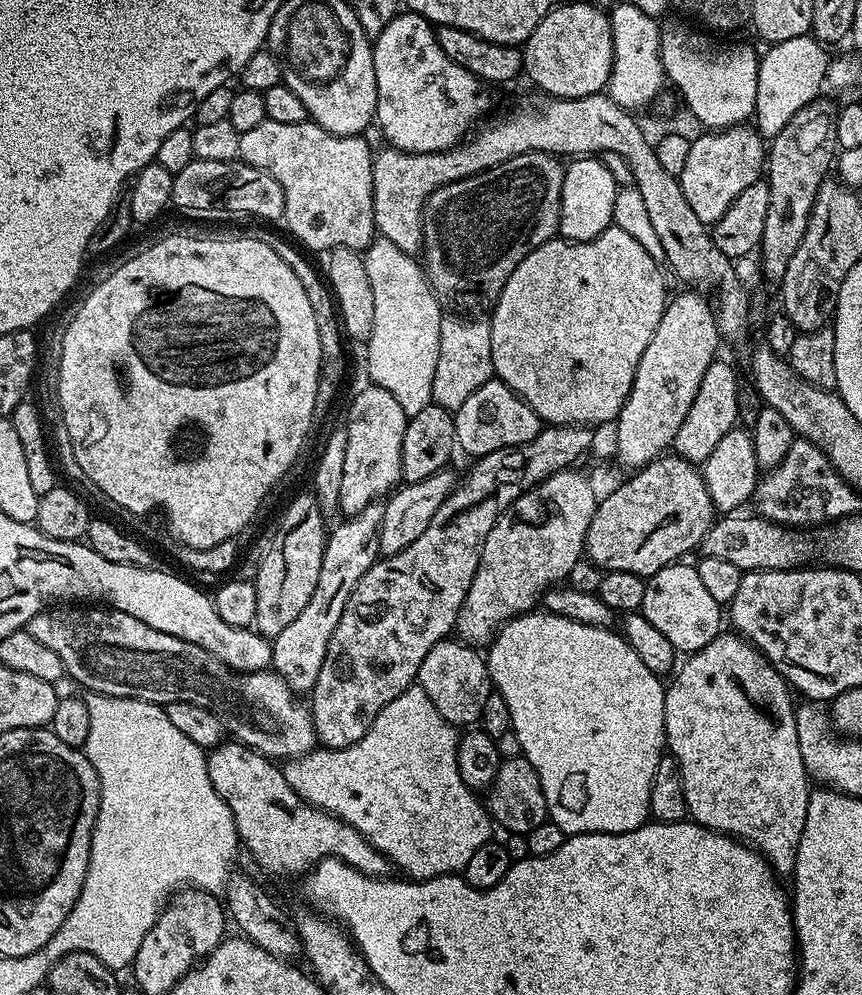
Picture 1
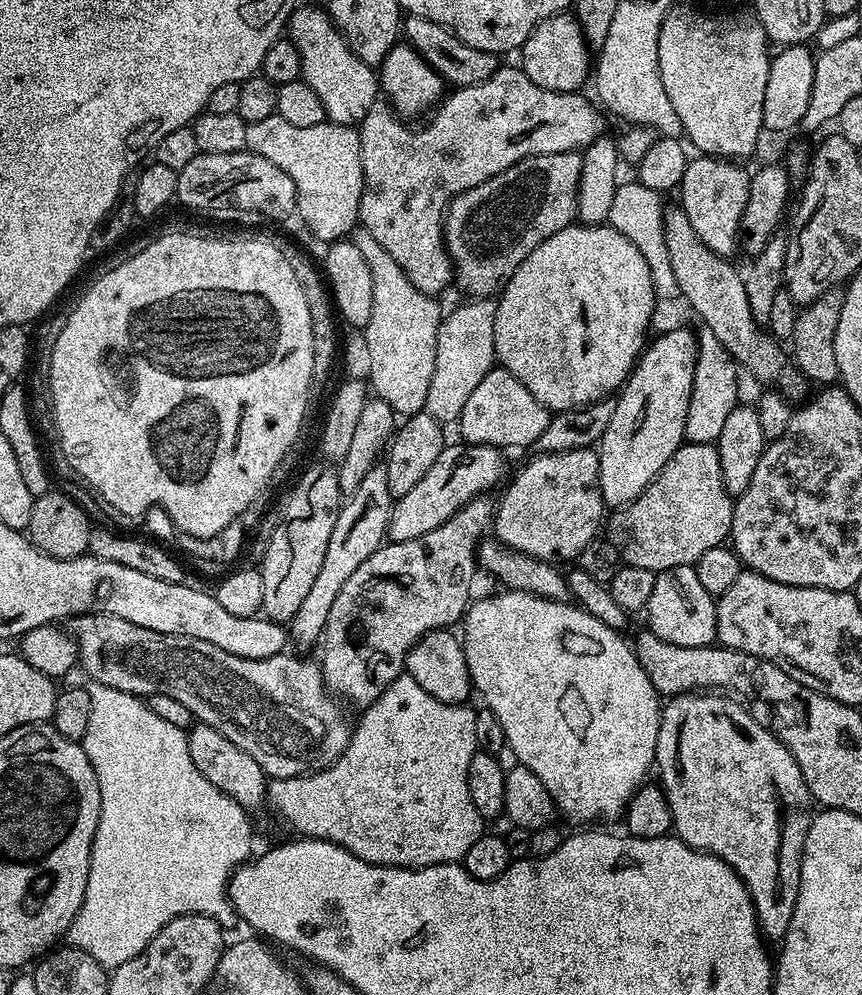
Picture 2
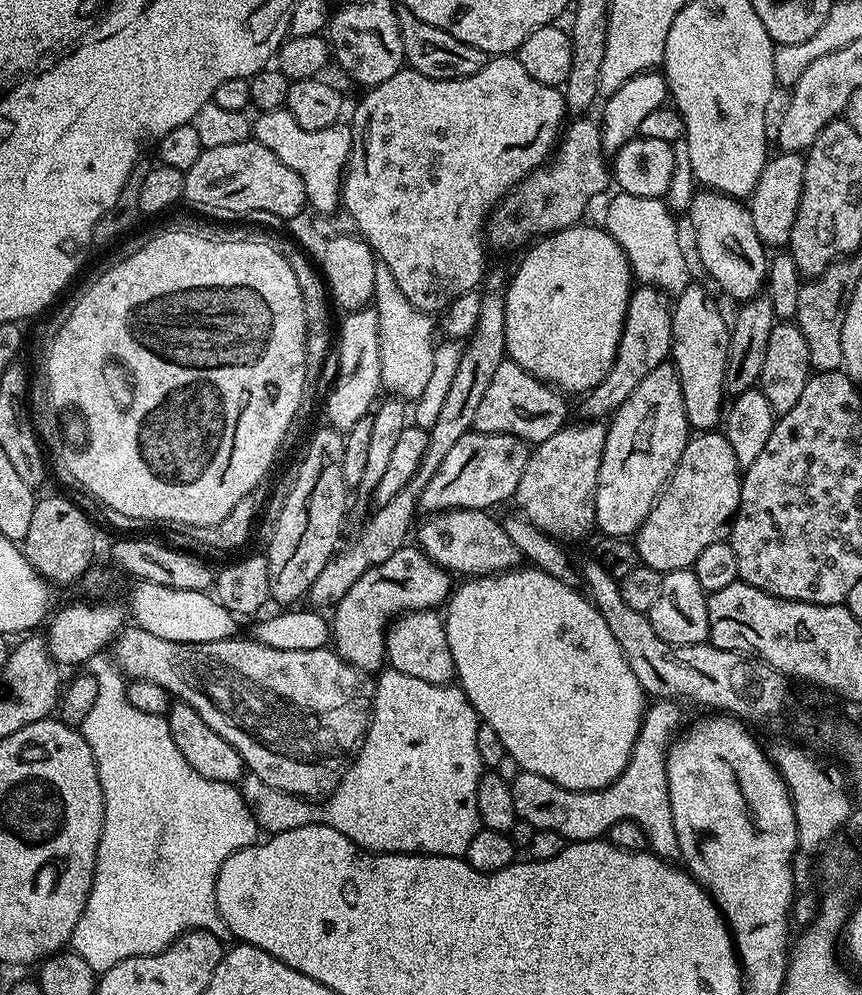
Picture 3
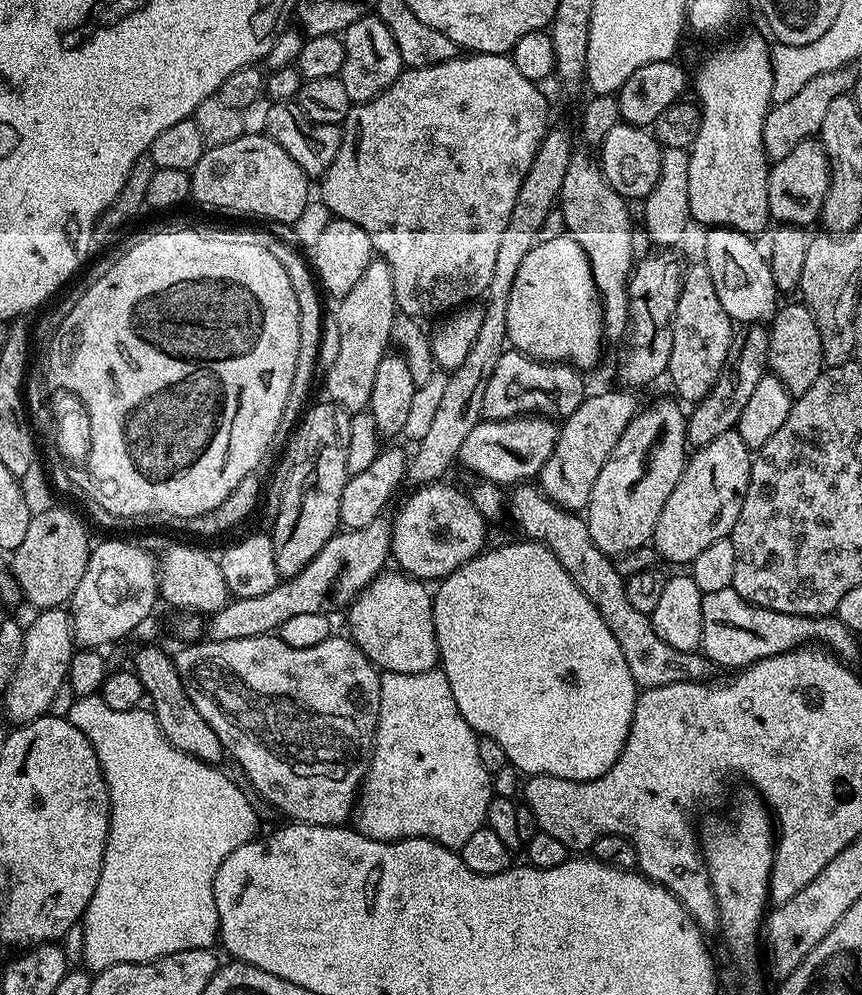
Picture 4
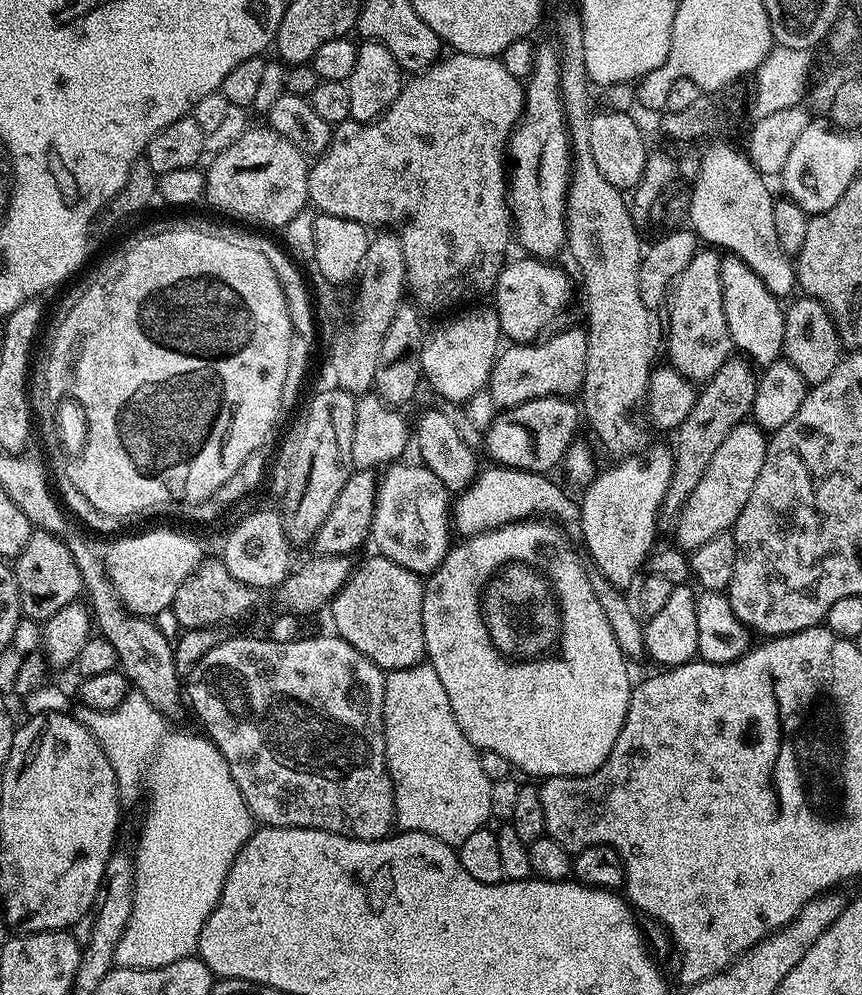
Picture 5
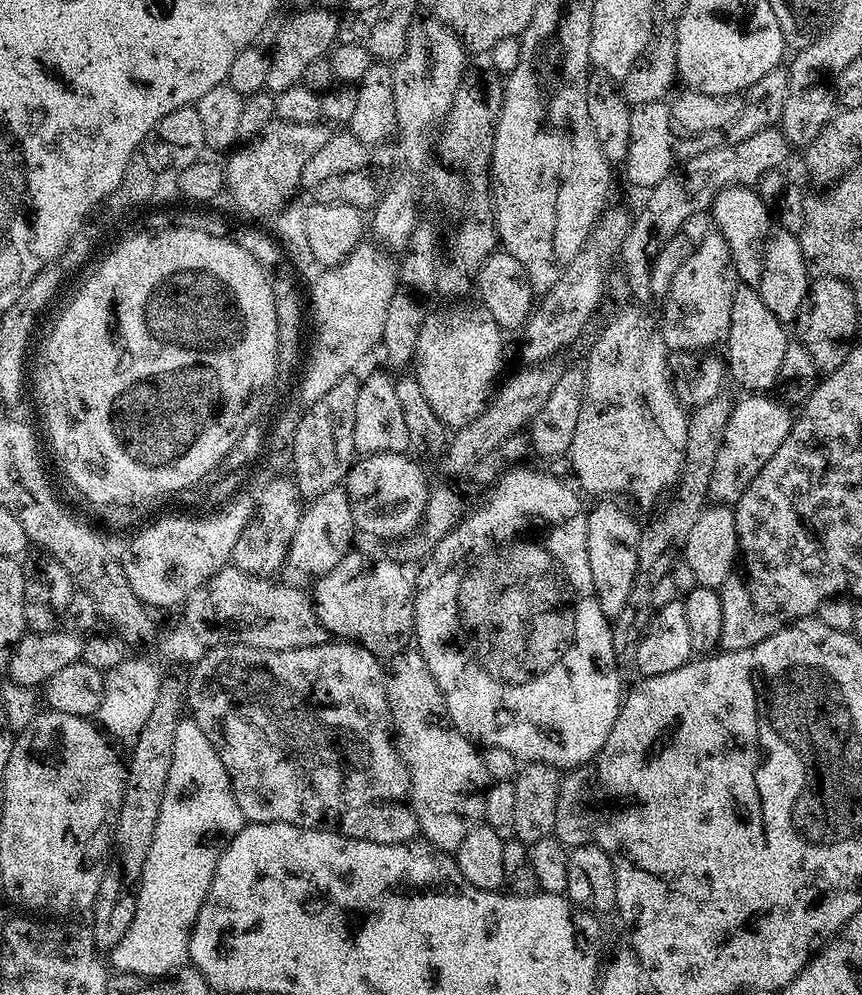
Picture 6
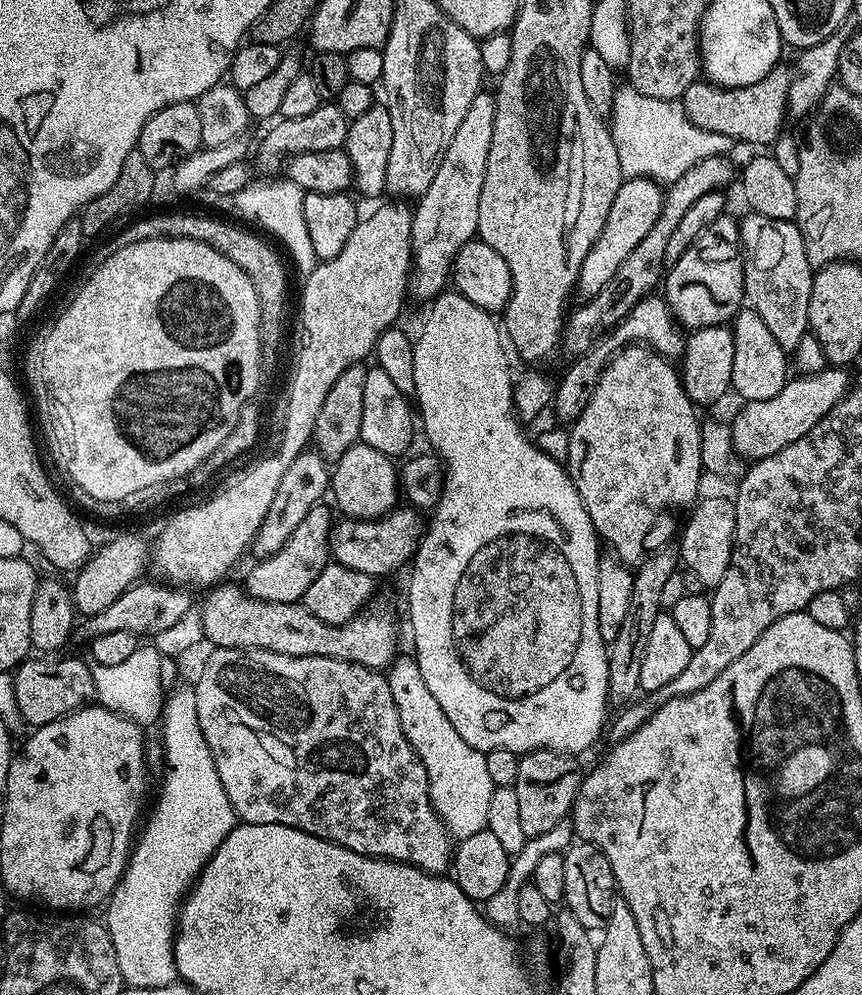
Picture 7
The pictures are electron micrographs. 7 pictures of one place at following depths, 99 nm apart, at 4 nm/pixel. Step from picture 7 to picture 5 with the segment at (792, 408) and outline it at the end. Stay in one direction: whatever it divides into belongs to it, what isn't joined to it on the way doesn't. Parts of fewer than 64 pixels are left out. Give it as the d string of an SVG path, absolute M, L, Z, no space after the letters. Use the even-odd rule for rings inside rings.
M754 422L734 426L734 430L726 434L714 458L710 458L706 474L702 474L694 494L690 494L686 506L674 521L675 543L681 549L691 550L702 546L702 542L708 542L710 538L731 529L738 514L742 514L742 506L746 506L746 498L750 498L750 490L754 490L754 482L758 478L758 470L762 470L767 449L768 436Z

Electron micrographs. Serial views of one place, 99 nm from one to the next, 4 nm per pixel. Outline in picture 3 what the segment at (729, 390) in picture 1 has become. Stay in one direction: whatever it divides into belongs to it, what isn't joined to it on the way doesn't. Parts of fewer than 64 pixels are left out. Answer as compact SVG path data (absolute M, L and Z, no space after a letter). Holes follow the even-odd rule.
M696 282L689 283L685 292L679 293L672 304L672 350L670 363L676 367L676 373L682 386L682 402L686 406L688 427L692 430L712 430L721 423L722 413L726 408L726 393L724 391L724 375L728 369L728 338L730 324L720 313L720 308L708 297L704 288L699 288Z

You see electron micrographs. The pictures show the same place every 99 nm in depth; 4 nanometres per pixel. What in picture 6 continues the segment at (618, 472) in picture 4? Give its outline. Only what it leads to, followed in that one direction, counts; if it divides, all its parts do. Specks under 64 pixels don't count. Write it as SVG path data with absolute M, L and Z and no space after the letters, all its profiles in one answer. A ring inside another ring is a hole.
M596 502L587 509L588 525L586 526L586 550L590 554L590 578L594 578L594 590L598 598L598 606L602 614L609 618L615 618L622 614L626 607L626 598L630 598L630 586L634 586L634 570L638 566L638 554L636 547L640 541L641 525L624 508L619 508L616 502Z

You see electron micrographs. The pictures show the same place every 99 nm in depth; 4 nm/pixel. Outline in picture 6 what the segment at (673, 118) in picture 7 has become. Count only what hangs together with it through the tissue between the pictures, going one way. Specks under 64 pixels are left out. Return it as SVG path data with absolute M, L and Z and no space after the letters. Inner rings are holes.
M781 66L758 78L753 88L748 89L746 103L741 107L740 113L728 123L727 128L723 131L707 132L701 136L689 136L685 140L678 138L672 131L667 103L641 104L633 107L629 116L630 150L624 159L622 171L628 175L630 183L637 184L641 190L650 189L662 182L662 178L666 178L666 174L670 174L679 161L687 160L689 156L702 154L702 150L710 150L723 143L737 144L750 138L750 134L758 134L763 128L779 125L782 105L786 103L787 97L788 70L787 67Z

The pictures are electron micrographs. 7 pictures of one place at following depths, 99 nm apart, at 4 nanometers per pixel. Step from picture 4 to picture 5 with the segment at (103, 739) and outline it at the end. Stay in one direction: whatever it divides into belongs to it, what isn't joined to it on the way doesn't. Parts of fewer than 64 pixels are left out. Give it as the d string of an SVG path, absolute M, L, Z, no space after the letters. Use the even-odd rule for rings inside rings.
M129 691L128 697L114 706L114 710L103 712L83 706L77 709L74 712L76 719L86 726L86 730L90 730L98 746L102 746L106 758L110 758L110 766L116 768L116 783L123 795L134 795L136 788L143 784L148 791L148 813L144 816L144 825L140 828L134 851L136 889L132 913L114 950L115 967L170 966L170 962L178 962L199 949L202 926L206 926L216 908L234 858L254 831L252 811L246 806L238 790L238 782L234 782L234 774L230 774L230 766L217 744L207 735L195 736L192 732L168 732L164 736L165 716L154 710L154 706L150 706L140 692ZM132 756L140 756L136 764L132 764Z

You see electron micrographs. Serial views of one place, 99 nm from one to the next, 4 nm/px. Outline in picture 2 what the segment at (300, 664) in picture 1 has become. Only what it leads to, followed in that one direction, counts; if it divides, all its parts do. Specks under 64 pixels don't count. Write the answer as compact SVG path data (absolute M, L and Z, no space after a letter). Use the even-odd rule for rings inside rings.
M377 462L370 470L366 470L366 478L358 482L358 490L350 493L340 505L340 513L326 546L326 558L318 570L318 579L307 592L302 606L298 606L298 614L294 614L290 621L290 640L293 645L308 648L323 637L324 627L330 618L330 606L334 606L338 590L342 590L350 574L354 574L354 570L358 570L358 566L362 566L362 562L366 562L366 558L370 558L370 554L374 554L385 543L393 503L390 481L386 479L386 466L383 462Z

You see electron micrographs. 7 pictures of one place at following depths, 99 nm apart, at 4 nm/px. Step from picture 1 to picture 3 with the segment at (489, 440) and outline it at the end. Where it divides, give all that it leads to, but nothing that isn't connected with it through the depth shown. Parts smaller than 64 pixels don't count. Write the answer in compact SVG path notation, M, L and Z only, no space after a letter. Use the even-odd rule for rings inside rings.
M506 358L502 366L498 366L486 395L482 397L478 411L474 413L472 426L482 434L510 434L535 446L546 442L550 434L565 427L569 417L567 418L568 404L563 399L567 400L552 385L543 384L541 380L522 370L522 366Z

